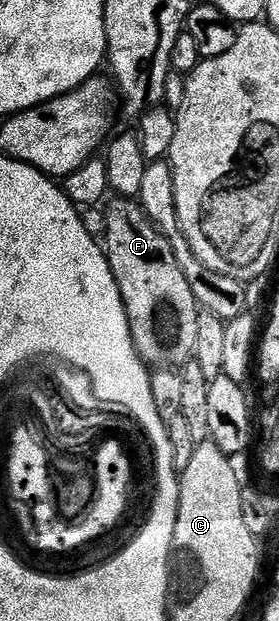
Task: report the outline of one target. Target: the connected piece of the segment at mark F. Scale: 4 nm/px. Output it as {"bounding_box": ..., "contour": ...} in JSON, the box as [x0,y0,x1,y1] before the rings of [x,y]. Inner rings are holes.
{"bounding_box":[105,196,201,367],"contour":[[[116,196],[114,200],[107,209],[105,252],[109,267],[113,271],[113,279],[121,291],[135,350],[148,367],[182,367],[195,355],[197,319],[201,312],[199,300],[193,295],[193,287],[189,287],[189,279],[185,279],[185,271],[181,271],[177,263],[177,255],[173,255],[169,239],[165,239],[161,231],[157,231],[138,200],[120,196]]]}

